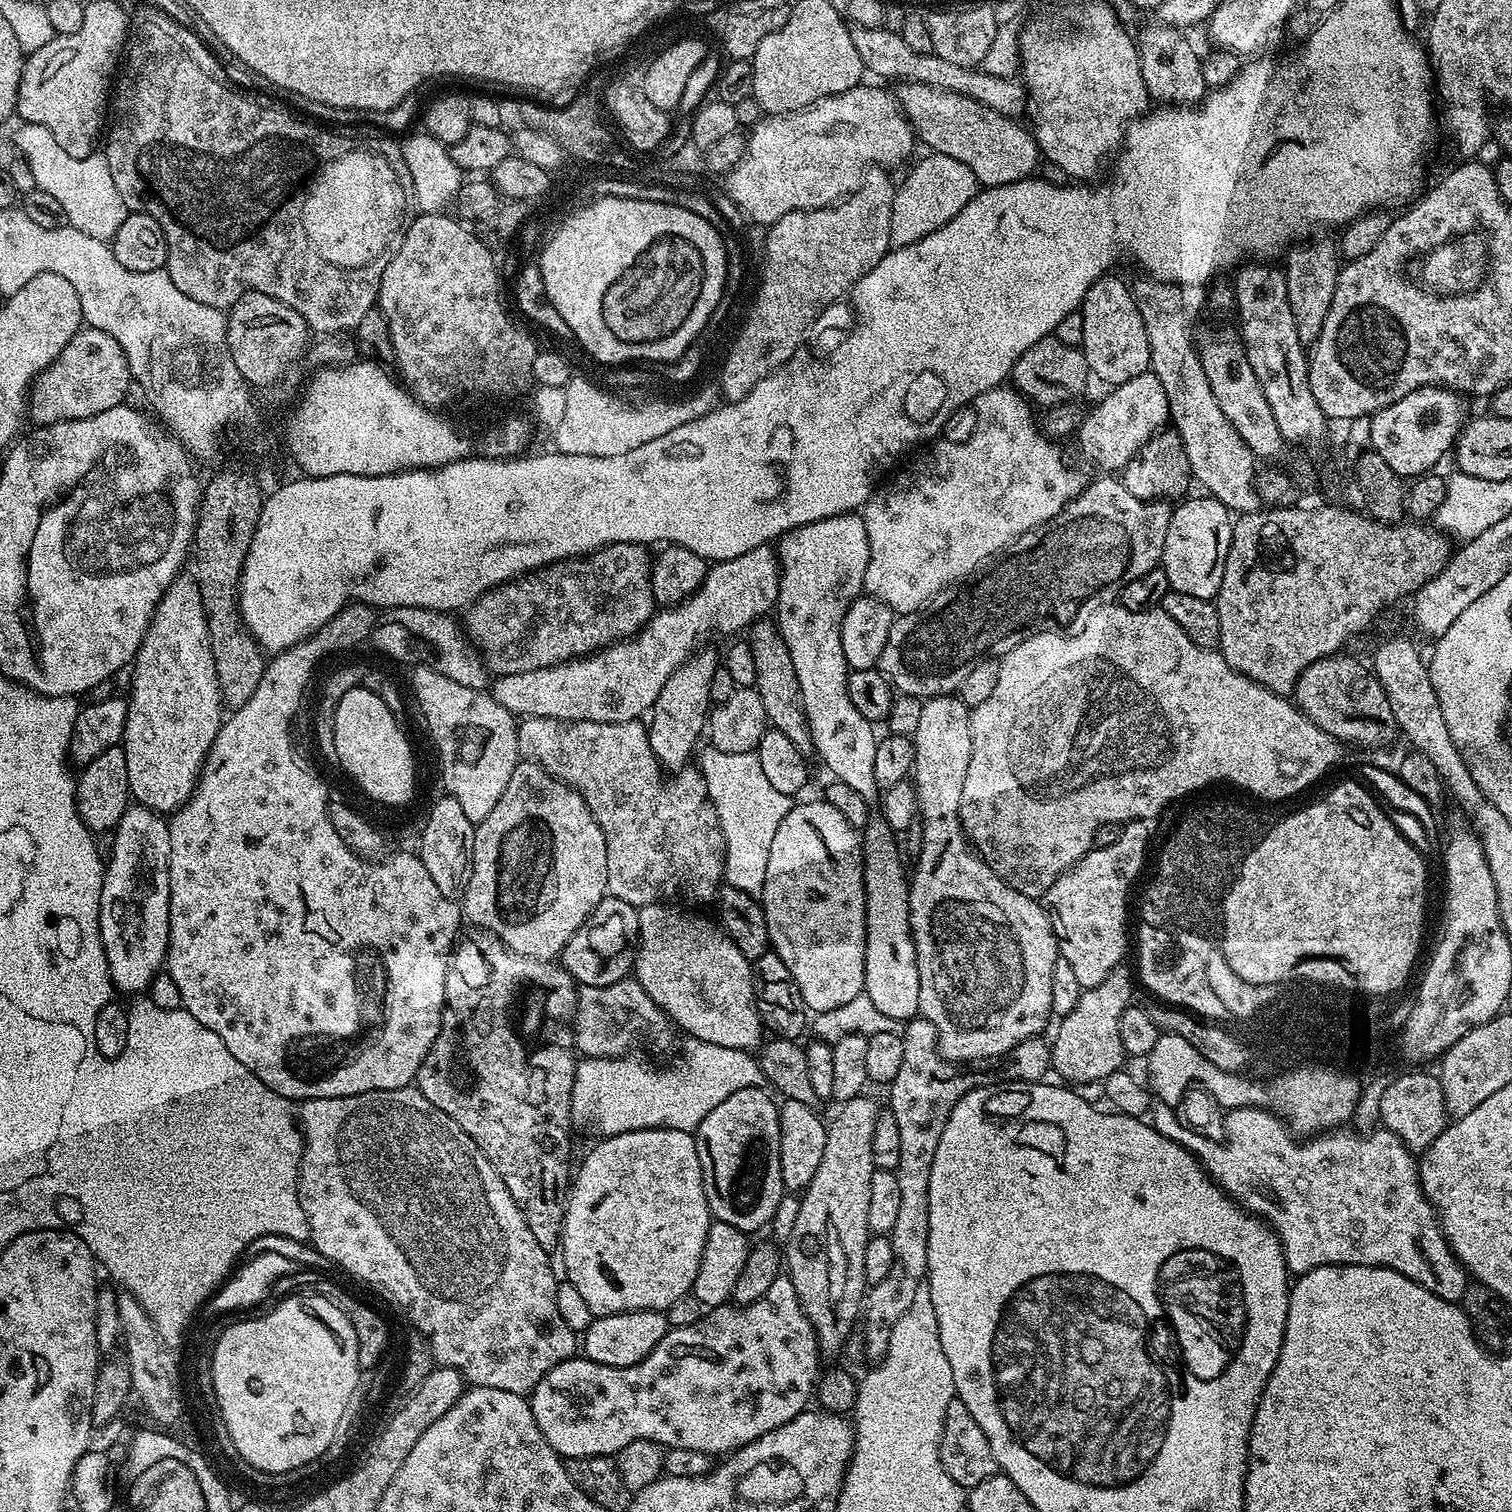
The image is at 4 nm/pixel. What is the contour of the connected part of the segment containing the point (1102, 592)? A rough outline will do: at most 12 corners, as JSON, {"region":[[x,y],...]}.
{"region":[[1119,479],[919,612],[878,668],[955,693],[978,662],[1082,626],[1161,563],[1169,505]]}

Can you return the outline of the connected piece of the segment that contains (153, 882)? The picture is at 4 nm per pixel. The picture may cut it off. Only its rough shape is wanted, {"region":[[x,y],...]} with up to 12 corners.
{"region":[[129,806],[100,891],[98,944],[120,992],[168,954],[168,826]]}

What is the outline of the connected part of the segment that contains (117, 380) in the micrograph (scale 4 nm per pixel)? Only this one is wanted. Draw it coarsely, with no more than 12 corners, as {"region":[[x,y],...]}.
{"region":[[84,326],[32,381],[36,426],[123,405],[132,372]]}

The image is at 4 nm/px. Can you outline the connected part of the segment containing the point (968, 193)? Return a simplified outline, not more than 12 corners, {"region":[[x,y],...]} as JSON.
{"region":[[928,157],[896,188],[890,234],[917,244],[976,195],[958,158]]}

